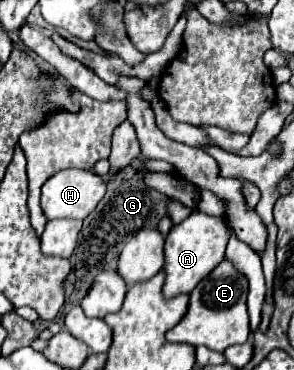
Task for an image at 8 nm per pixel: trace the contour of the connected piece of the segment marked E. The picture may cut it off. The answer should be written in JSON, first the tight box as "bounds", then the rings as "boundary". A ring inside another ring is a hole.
{"bounds":[166,262,250,352],"boundary":[[[220,262],[218,270],[202,282],[202,286],[194,288],[190,294],[190,304],[186,316],[166,332],[168,342],[182,342],[190,346],[206,346],[210,350],[222,352],[226,346],[244,344],[250,336],[248,310],[246,310],[246,278],[236,274],[230,262]]]}

